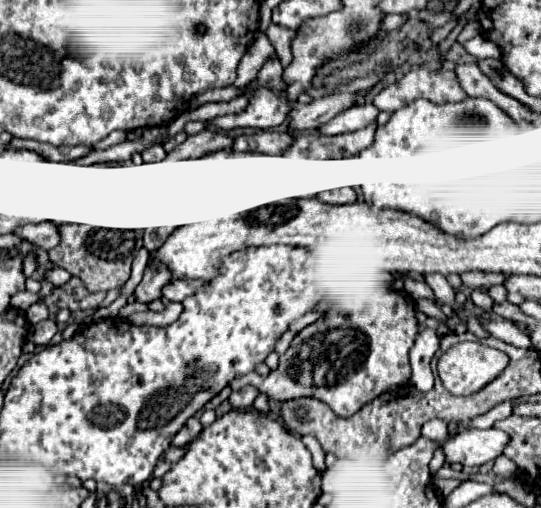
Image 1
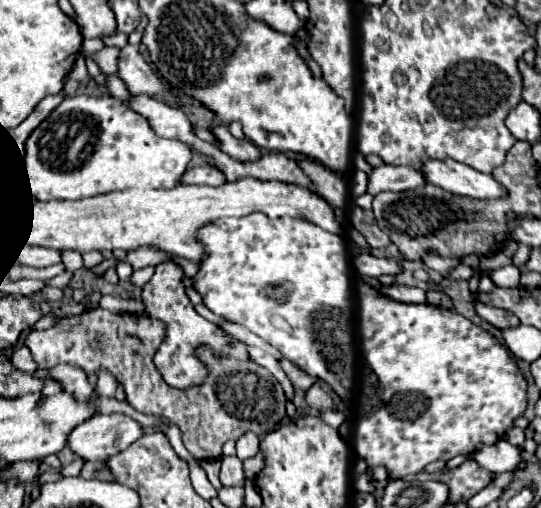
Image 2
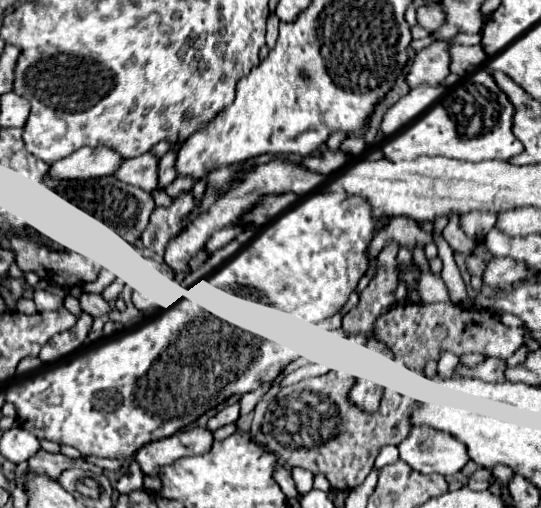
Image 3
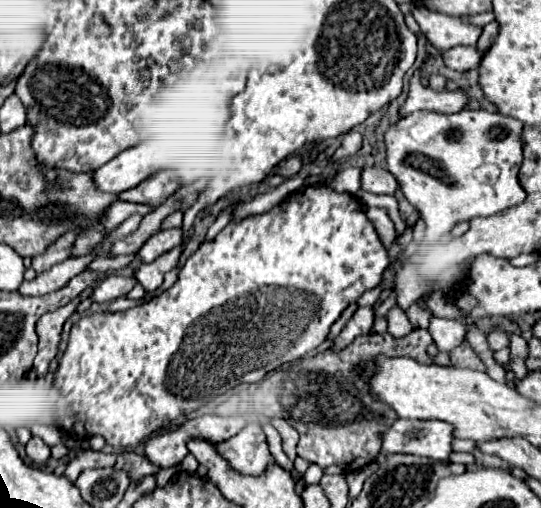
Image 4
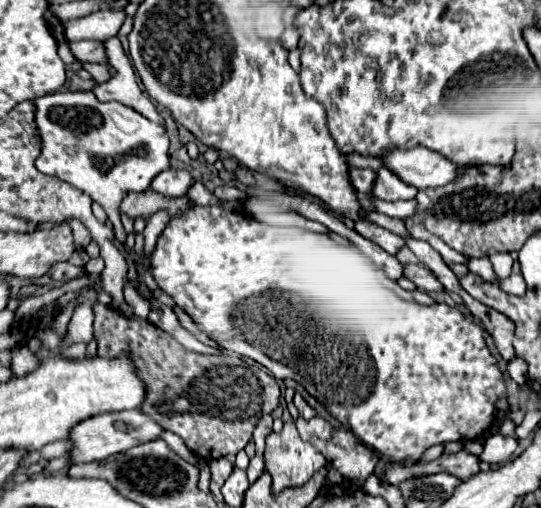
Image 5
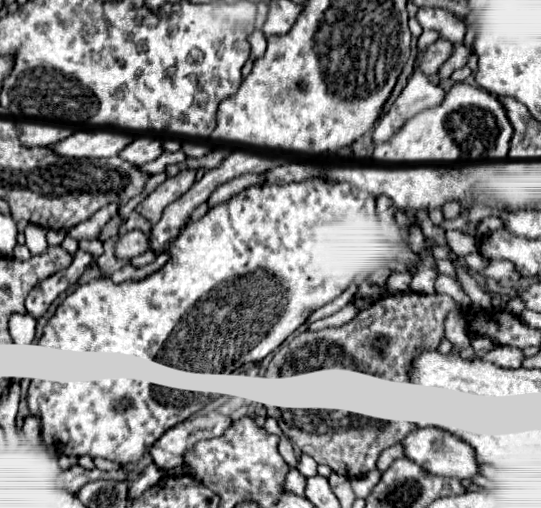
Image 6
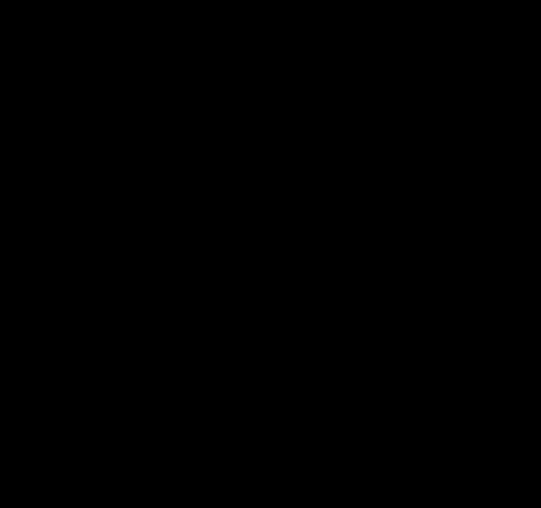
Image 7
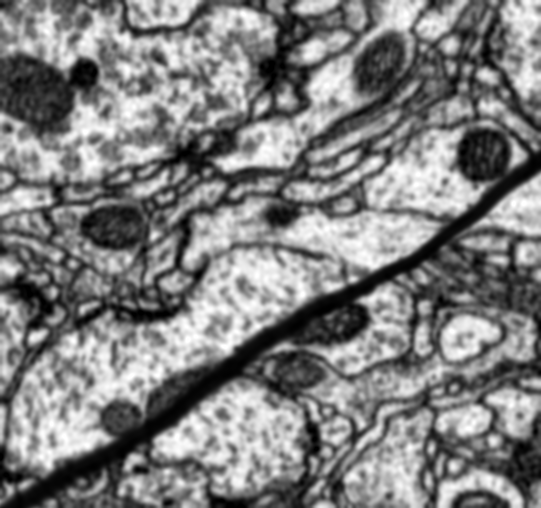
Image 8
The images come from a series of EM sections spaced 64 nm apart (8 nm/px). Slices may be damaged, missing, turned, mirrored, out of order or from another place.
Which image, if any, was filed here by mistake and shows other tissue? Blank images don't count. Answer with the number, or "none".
none

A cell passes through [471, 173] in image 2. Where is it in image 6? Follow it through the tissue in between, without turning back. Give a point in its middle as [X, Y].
[105, 141]

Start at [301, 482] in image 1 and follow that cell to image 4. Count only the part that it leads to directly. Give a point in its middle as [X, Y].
[250, 453]

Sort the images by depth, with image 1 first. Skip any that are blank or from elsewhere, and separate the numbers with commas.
1, 8, 2, 3, 6, 5, 4

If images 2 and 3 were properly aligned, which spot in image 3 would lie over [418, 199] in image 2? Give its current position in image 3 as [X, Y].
[110, 189]

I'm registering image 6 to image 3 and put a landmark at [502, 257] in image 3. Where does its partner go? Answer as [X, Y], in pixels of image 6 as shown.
[510, 257]

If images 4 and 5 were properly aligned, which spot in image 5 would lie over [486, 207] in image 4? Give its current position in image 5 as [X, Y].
[74, 182]

